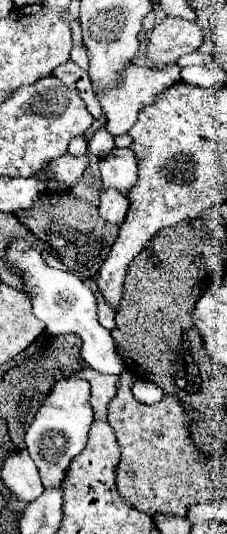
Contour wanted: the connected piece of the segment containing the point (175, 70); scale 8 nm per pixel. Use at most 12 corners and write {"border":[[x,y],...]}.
{"border":[[178,63],[162,69],[130,65],[124,85],[96,93],[106,131],[128,133],[138,113],[180,77]]}

